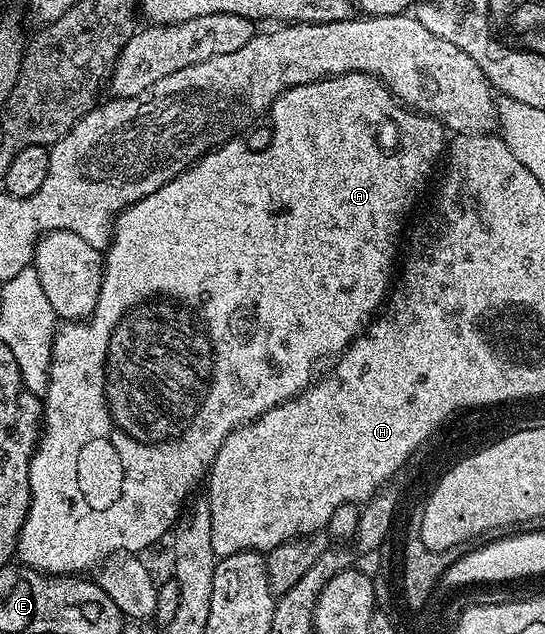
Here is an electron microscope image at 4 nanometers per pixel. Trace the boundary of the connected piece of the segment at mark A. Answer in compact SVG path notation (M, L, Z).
M344 73L343 75L333 75L327 79L317 79L315 83L308 85L296 85L288 89L269 109L268 120L270 119L271 139L267 141L266 148L263 151L253 151L246 143L241 143L241 138L235 137L227 142L221 143L219 147L208 152L204 157L200 157L184 173L172 177L168 185L160 185L156 193L148 193L140 201L130 203L121 213L118 214L118 220L114 223L114 238L110 240L109 247L104 252L104 262L102 264L102 284L100 285L100 297L96 301L96 309L91 313L90 318L85 321L66 321L61 324L54 332L54 344L52 344L52 357L50 358L50 372L48 373L48 389L42 399L42 429L40 432L40 442L34 456L30 462L30 504L24 525L18 534L18 545L16 548L16 559L23 567L30 567L34 571L42 571L46 575L73 575L79 573L90 573L99 565L106 562L111 555L119 553L142 553L145 547L150 547L153 543L158 543L162 538L171 534L178 515L182 512L184 504L195 494L198 482L205 480L210 474L210 467L216 461L216 453L220 453L220 445L238 427L243 427L246 423L251 423L253 419L258 419L265 411L288 401L293 395L299 395L301 391L306 390L315 378L314 370L318 363L325 359L333 360L342 354L349 347L357 335L361 335L370 324L370 320L378 314L380 308L385 304L388 298L388 292L392 287L392 276L396 271L396 259L394 263L394 254L399 254L400 243L398 247L398 238L402 235L402 226L406 223L406 214L414 207L414 202L418 199L418 194L422 191L422 186L430 179L430 174L434 171L437 163L443 162L444 156L448 151L448 132L443 127L439 119L433 115L422 115L419 111L412 111L409 107L402 106L390 90L382 83L382 80L376 75L365 75L364 73Z

